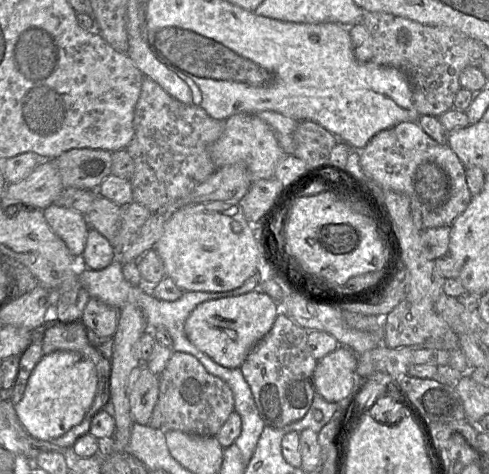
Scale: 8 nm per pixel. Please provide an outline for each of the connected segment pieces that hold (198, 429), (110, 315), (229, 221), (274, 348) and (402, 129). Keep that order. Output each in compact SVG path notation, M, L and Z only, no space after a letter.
M173 352L158 380L158 405L162 413L160 429L179 430L200 436L216 436L234 411L234 397L229 385L210 374L201 362L189 353Z
M90 298L81 318L81 325L97 336L113 338L117 329L118 310L98 299Z
M212 201L208 203L200 203L189 205L175 212L168 222L165 224L164 231L160 239L155 243L153 249L162 259L167 277L171 278L174 283L183 292L227 292L242 286L251 276L257 273L258 261L258 244L254 237L253 225L245 218L241 207L241 202L229 203L227 201Z
M279 313L271 330L255 345L240 367L266 426L282 428L301 420L312 405L316 392L313 372L318 361L309 351L307 334L307 330L287 315Z
M417 121L402 122L390 129L385 129L378 132L364 148L359 150L359 157L362 171L368 178L371 178L383 190L389 190L400 194L404 194L409 198L414 222L417 226L420 226L422 229L451 226L454 220L467 208L471 201L472 195L466 182L466 168L461 163L458 156L455 154L455 152L450 148L448 144L441 145L437 143L435 140L433 140L429 135L427 135L425 131L419 126Z

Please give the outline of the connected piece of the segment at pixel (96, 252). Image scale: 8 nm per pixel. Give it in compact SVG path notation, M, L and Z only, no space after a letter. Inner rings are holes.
M90 228L78 267L102 270L117 259L118 253L97 230Z

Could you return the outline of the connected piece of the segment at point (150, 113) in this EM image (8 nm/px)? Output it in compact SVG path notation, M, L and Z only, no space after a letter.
M144 76L135 106L133 124L133 138L125 148L135 165L134 175L130 180L132 198L134 202L146 207L152 214L168 203L187 196L217 170L210 157L209 148L222 135L225 120L214 119L202 108L178 101L158 83L146 76Z

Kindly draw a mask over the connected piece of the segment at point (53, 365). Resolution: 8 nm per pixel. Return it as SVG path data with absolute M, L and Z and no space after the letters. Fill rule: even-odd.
M55 351L44 355L36 364L15 410L20 423L33 438L51 441L83 420L93 403L96 391L96 370L89 358L70 351Z

